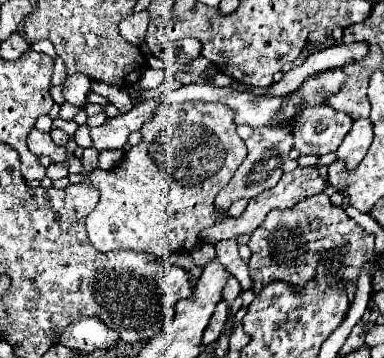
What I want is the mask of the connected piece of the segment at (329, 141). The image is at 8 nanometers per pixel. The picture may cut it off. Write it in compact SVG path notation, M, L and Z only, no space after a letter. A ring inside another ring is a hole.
M330 106L304 108L294 120L294 148L314 156L334 152L350 128L352 118L344 112Z

